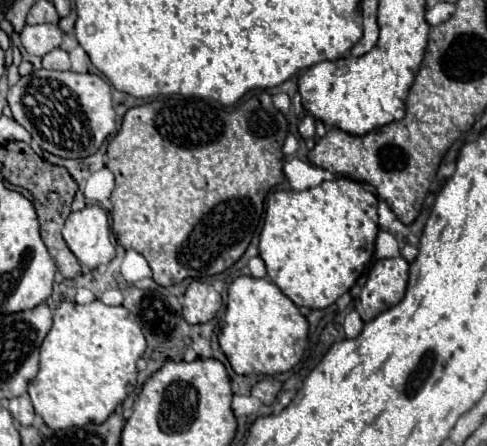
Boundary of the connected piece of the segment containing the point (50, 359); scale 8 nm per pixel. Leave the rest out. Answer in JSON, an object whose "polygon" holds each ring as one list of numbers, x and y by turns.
{"polygon":[[73,279,54,284,53,292,47,300,48,306,55,308,53,326,41,344,39,374,29,384,29,396,35,406,35,414,39,414,51,430,85,426,87,422,95,422,95,424,105,422,133,390,137,380,135,362,145,352,145,338,141,334,141,328,127,308,107,306,98,299,91,304,81,306,75,302,75,296,76,288]]}

